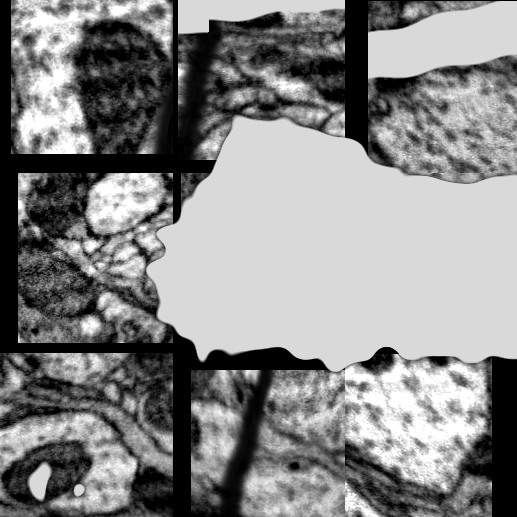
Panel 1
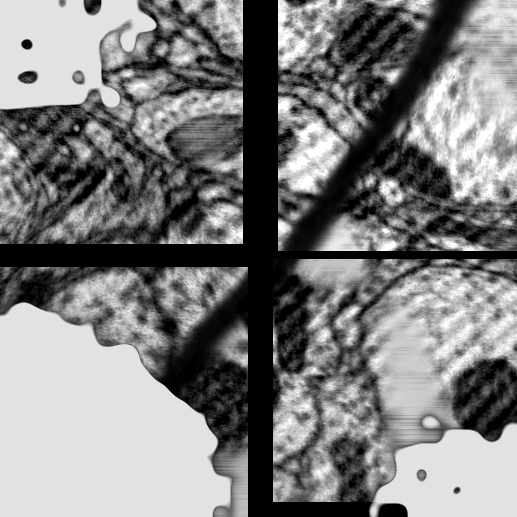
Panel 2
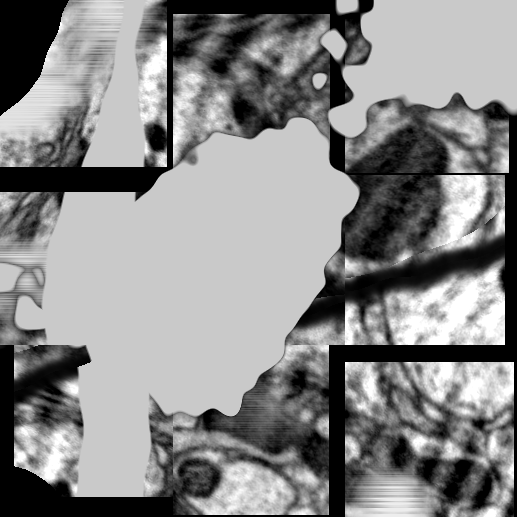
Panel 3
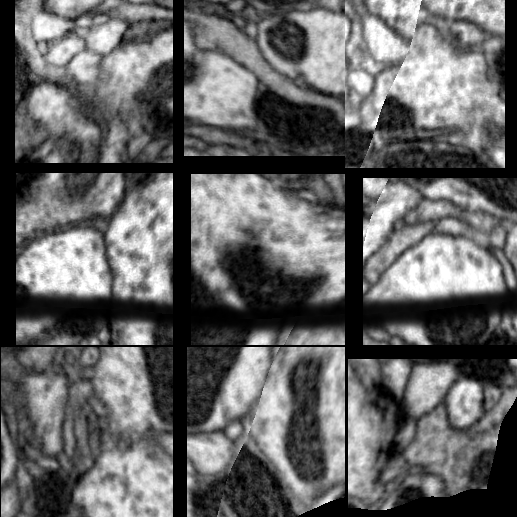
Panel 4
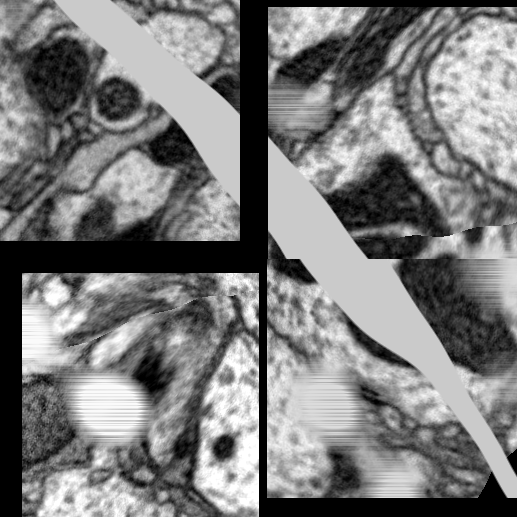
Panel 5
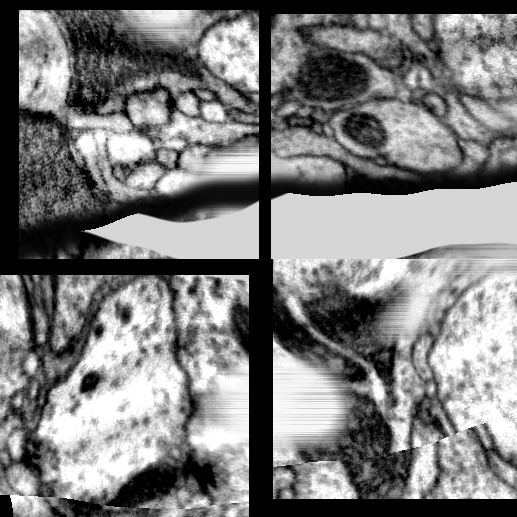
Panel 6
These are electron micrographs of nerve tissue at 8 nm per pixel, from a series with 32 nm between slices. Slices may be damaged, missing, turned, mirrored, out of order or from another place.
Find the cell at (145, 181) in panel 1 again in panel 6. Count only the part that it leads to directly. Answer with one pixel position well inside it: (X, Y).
(148, 109)

